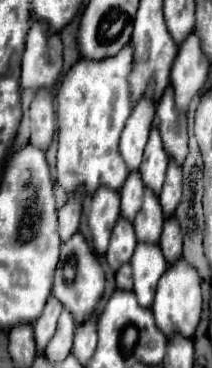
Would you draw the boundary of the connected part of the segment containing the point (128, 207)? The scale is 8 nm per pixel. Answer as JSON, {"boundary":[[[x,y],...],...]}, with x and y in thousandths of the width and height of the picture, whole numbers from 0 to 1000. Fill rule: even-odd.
{"boundary":[[[608,470],[580,514],[561,519],[571,530],[571,590],[590,590],[599,601],[627,601],[656,563],[665,563],[665,546],[675,546],[675,492],[656,481],[656,470]]]}

